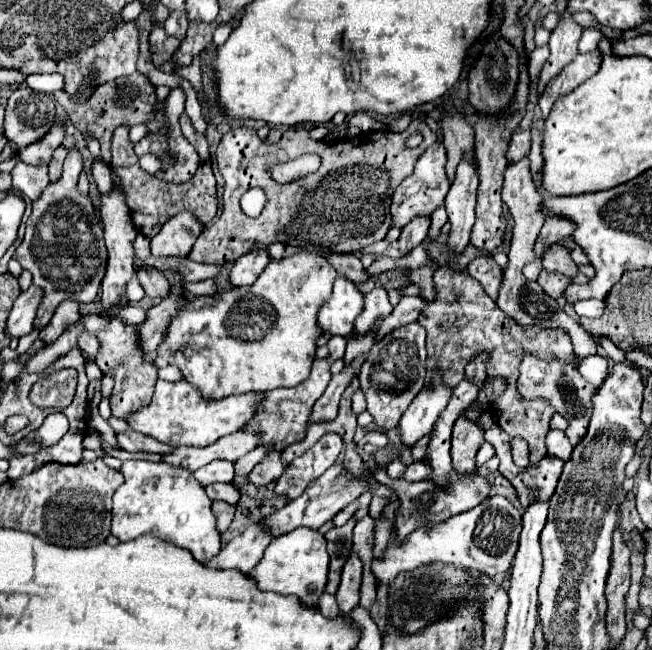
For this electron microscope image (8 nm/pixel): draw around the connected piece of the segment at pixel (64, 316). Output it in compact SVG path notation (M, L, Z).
M64 300L56 309L49 324L44 327L39 337L45 344L51 344L57 340L66 327L80 318L79 304L74 300Z

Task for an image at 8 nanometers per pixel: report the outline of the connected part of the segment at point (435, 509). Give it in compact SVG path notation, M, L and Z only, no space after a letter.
M452 472L452 488L448 488L448 492L444 492L442 488L436 488L436 484L428 484L428 480L420 480L420 482L392 480L388 474L382 480L382 484L390 486L394 490L396 498L400 500L400 508L396 510L396 518L394 518L394 532L396 532L398 542L404 542L404 538L408 534L412 534L414 530L418 530L424 524L438 524L438 522L448 520L454 514L472 510L484 498L488 498L488 490L490 490L490 484L486 482L486 478L478 476L476 472L472 476L466 476L466 478Z

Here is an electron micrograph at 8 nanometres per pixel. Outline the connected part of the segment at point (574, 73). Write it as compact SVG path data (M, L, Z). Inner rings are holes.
M590 52L590 54L578 54L558 76L554 76L544 92L540 94L540 108L542 108L542 116L546 118L548 112L552 110L552 104L558 100L558 96L572 92L574 86L582 84L584 80L588 80L590 76L594 76L598 72L602 64L602 54L600 52Z

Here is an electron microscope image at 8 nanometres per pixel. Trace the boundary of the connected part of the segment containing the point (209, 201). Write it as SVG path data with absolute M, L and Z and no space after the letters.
M186 114L180 116L180 126L182 126L182 134L190 140L190 144L196 148L196 152L200 156L200 166L198 166L196 176L190 182L184 182L184 184L164 182L164 180L158 180L156 176L148 174L148 172L144 172L138 164L138 156L134 154L134 144L128 140L128 128L116 128L116 132L112 136L112 160L110 160L110 164L122 180L122 190L124 190L126 202L130 206L136 230L140 234L148 236L148 238L154 236L162 228L162 224L168 222L178 212L190 210L198 218L200 224L208 224L208 222L212 222L212 218L216 216L216 210L218 210L216 178L214 178L214 172L212 172L208 142L206 142L204 134L194 130L194 126L192 126L192 122Z

